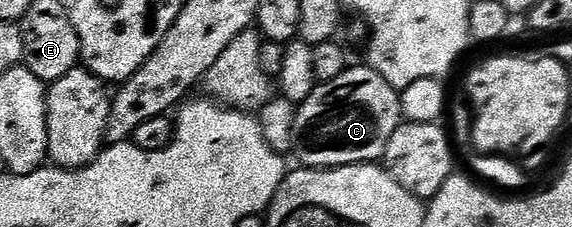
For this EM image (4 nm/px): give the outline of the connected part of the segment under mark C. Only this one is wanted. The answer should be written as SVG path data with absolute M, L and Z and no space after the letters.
M350 67L339 79L320 82L317 90L297 105L295 119L295 139L293 148L302 166L311 169L338 169L341 165L363 165L377 163L384 158L387 143L391 143L391 135L395 135L398 125L402 124L401 98L398 90L383 79L375 70L362 67Z

